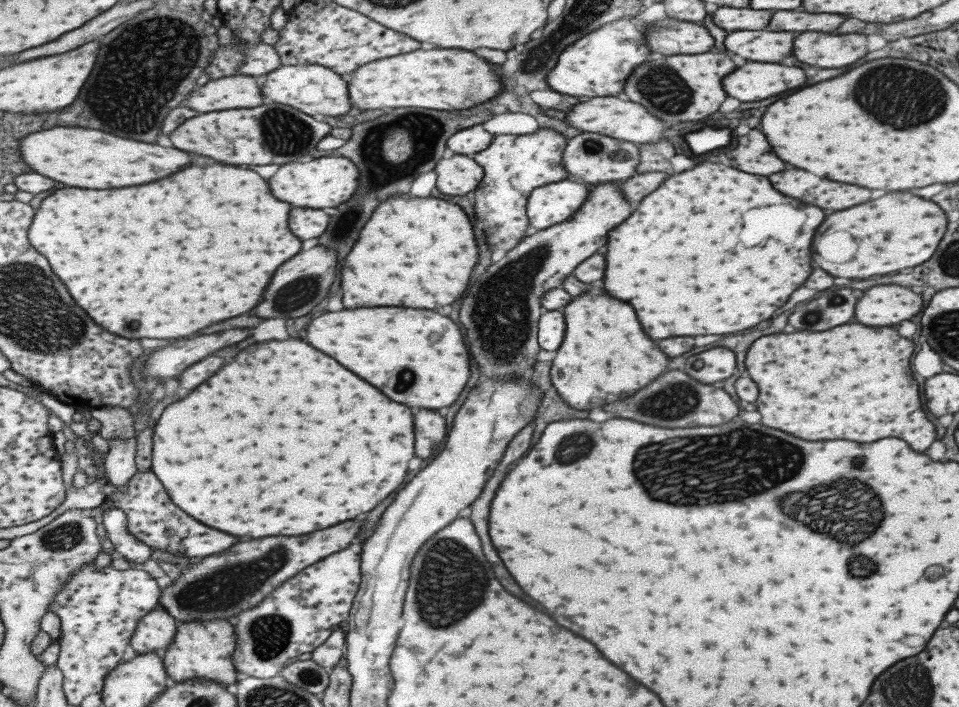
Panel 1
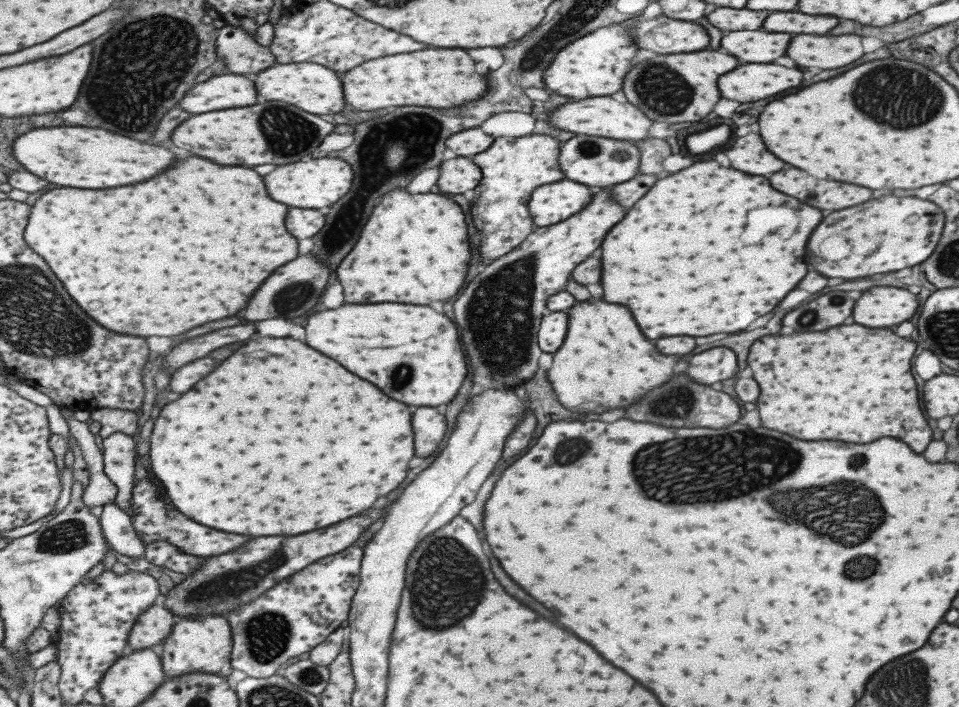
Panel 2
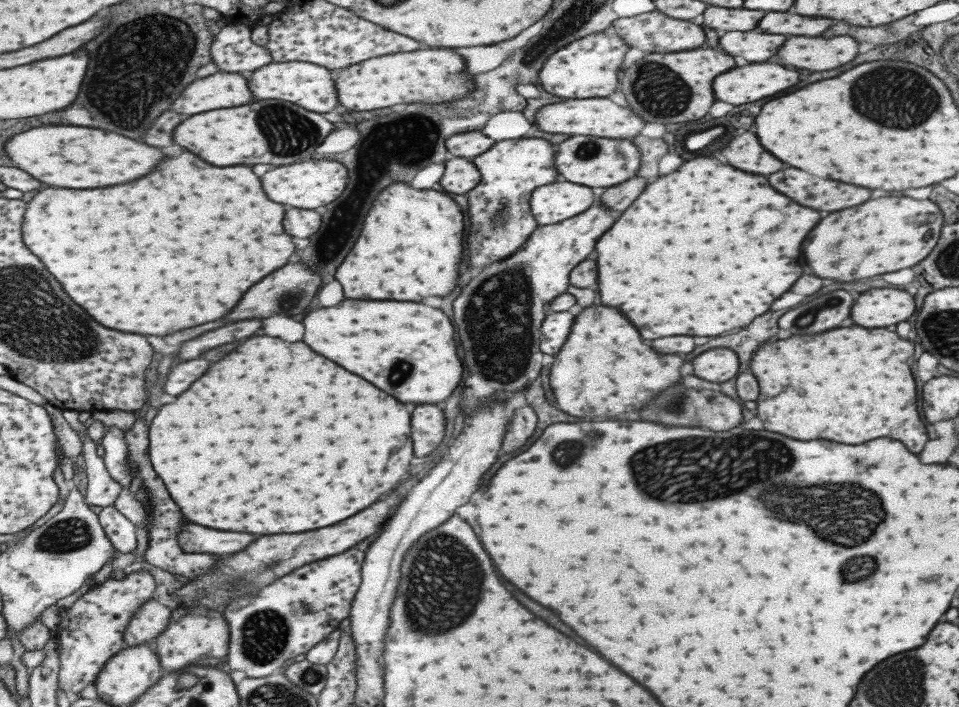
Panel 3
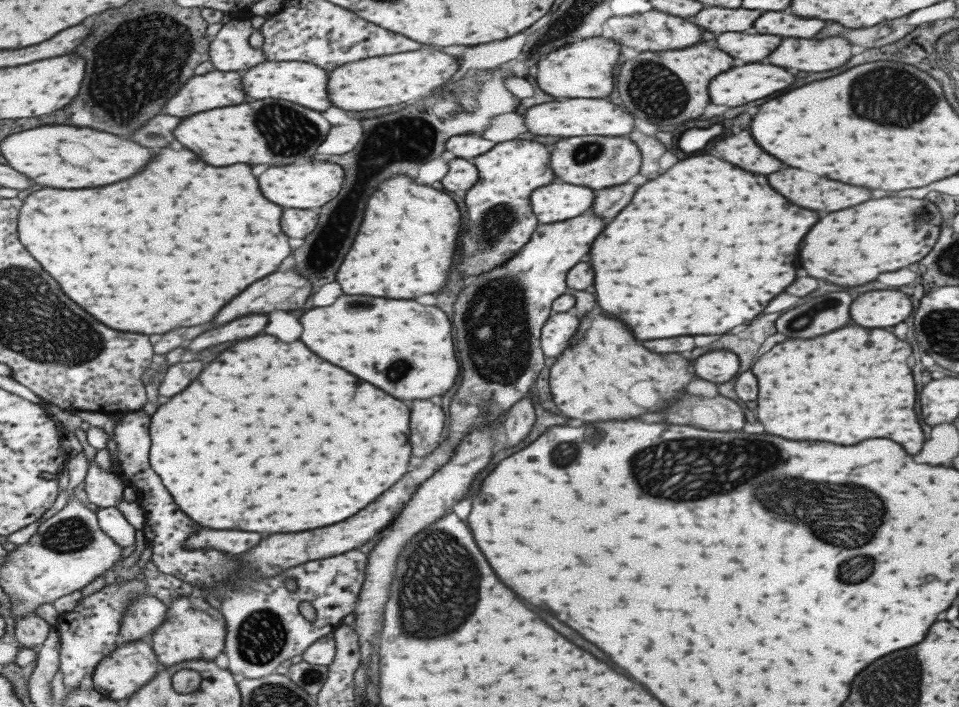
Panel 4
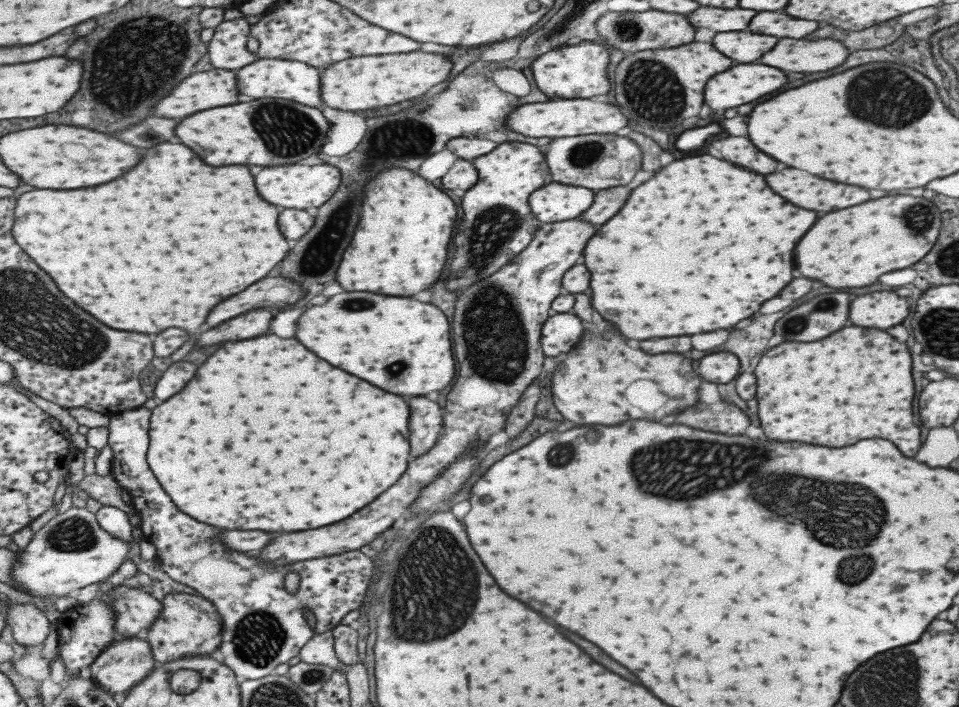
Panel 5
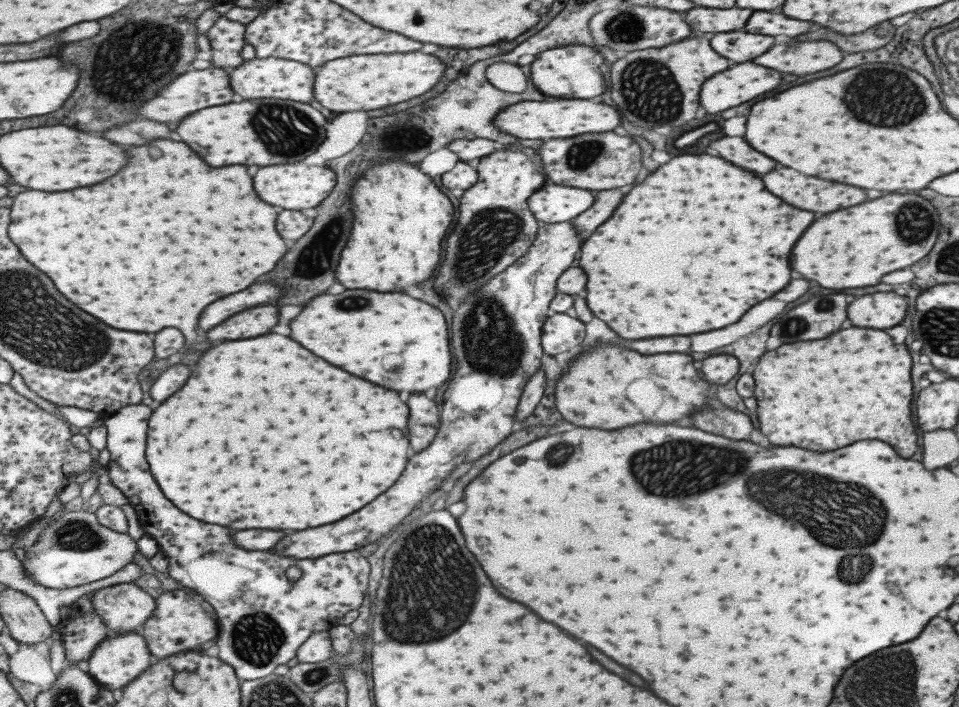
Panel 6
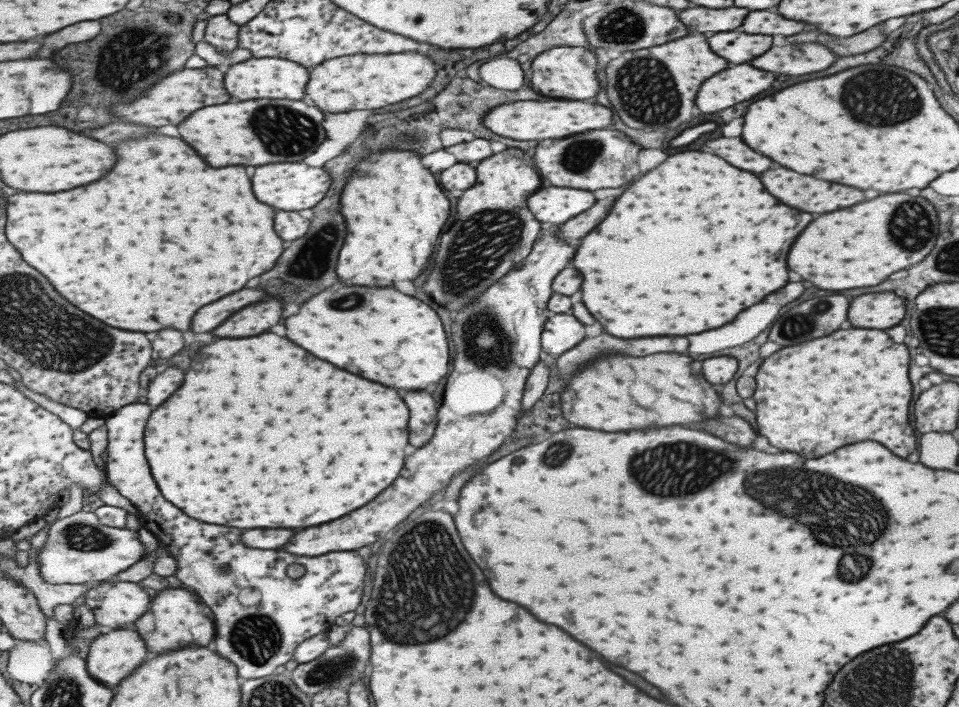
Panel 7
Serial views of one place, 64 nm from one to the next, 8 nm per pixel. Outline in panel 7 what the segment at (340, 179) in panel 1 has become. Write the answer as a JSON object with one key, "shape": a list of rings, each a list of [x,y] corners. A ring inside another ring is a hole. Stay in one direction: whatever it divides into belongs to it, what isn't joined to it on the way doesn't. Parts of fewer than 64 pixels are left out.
{"shape":[[[281,162],[273,166],[261,166],[253,176],[253,188],[257,190],[257,198],[261,198],[261,202],[269,202],[269,206],[275,206],[279,210],[313,210],[313,206],[319,206],[319,202],[327,196],[331,186],[333,174],[329,174],[325,168],[307,168],[307,164],[303,162]]]}

